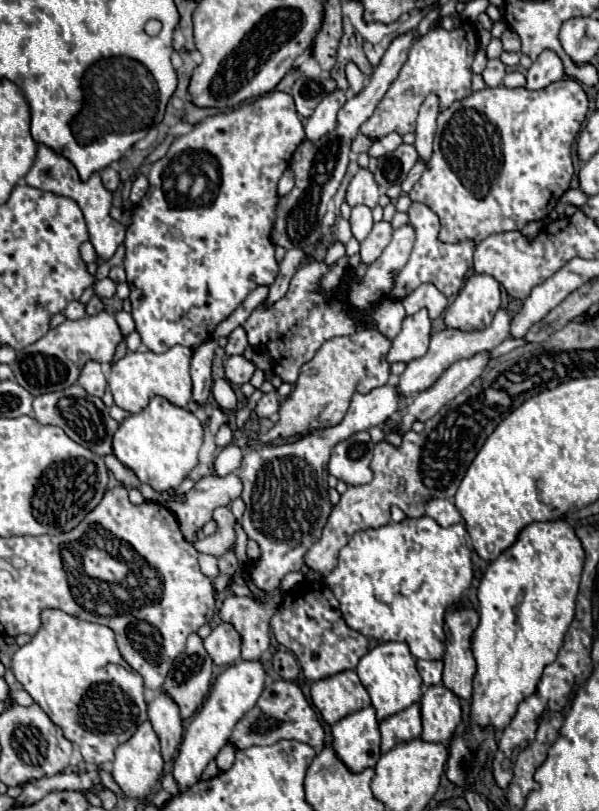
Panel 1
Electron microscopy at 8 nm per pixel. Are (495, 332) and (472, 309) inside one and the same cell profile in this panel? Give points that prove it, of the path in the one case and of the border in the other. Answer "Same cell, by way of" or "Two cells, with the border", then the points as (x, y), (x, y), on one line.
Two cells, with the border (443, 327), (461, 329), (466, 331), (483, 329), (484, 327), (488, 327), (488, 325), (492, 323), (495, 314), (499, 311), (500, 308)

